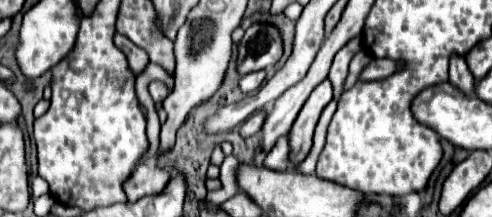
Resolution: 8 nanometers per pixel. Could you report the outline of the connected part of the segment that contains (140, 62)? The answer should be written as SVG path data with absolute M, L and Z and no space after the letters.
M114 36L114 44L126 54L126 58L128 58L128 64L130 64L130 70L132 70L132 74L134 76L138 76L138 74L142 74L144 72L144 68L148 66L148 54L142 50L142 48L138 48L136 44L132 44L126 36Z

